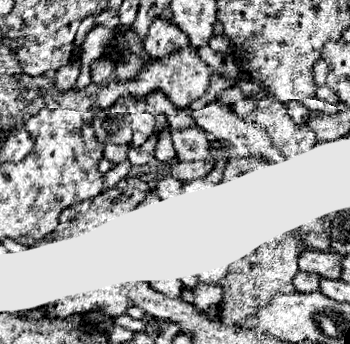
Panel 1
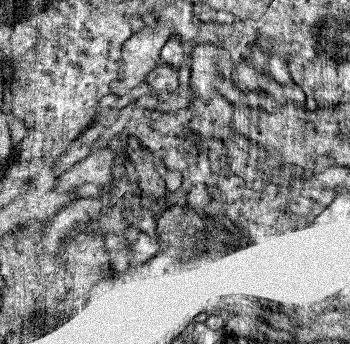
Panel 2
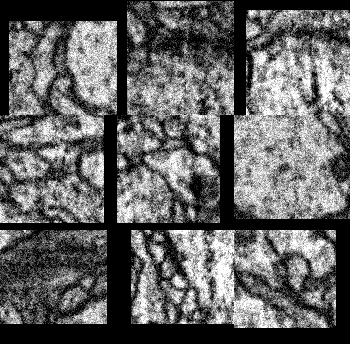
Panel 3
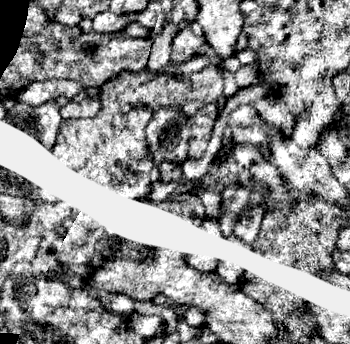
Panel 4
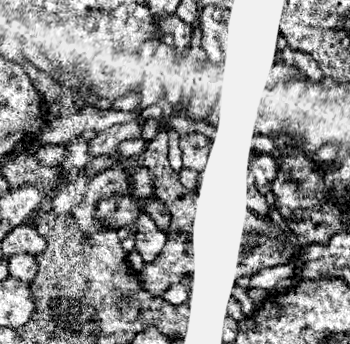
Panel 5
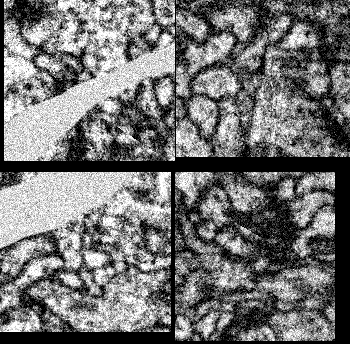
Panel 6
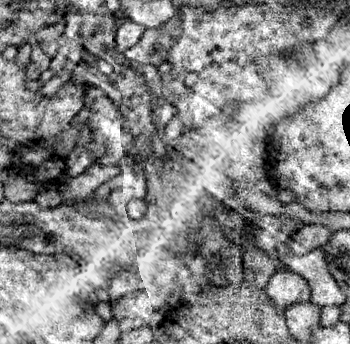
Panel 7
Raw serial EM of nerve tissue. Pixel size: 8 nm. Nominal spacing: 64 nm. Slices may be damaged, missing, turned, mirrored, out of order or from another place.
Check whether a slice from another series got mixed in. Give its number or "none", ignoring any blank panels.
3

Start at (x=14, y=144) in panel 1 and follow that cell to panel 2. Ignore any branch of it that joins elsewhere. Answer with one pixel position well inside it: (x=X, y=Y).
(x=325, y=196)

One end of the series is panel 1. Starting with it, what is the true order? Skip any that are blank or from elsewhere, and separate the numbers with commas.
1, 4, 2, 5, 6, 7

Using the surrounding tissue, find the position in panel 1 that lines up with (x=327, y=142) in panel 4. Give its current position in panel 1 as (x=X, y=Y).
(x=267, y=116)

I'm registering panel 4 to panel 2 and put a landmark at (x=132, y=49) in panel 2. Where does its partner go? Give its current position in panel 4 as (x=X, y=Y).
(x=229, y=0)

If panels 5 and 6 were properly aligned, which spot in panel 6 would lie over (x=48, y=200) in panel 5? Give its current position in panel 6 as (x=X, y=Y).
(x=243, y=41)

